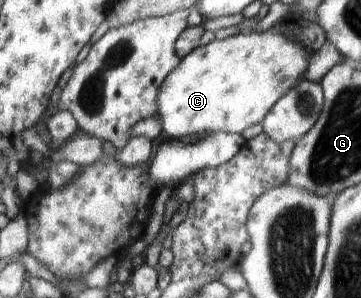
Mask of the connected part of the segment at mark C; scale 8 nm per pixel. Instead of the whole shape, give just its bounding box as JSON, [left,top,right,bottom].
[157,29,310,144]

